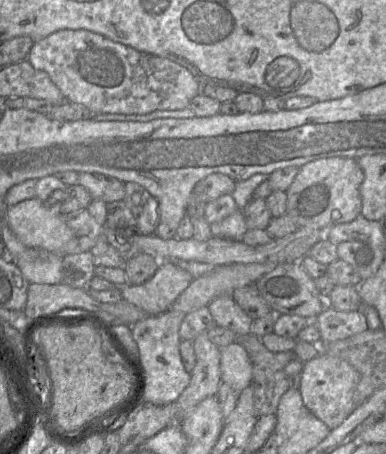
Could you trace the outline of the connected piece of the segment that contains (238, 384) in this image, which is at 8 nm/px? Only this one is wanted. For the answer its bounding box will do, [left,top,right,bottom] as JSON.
[220,340,252,393]

